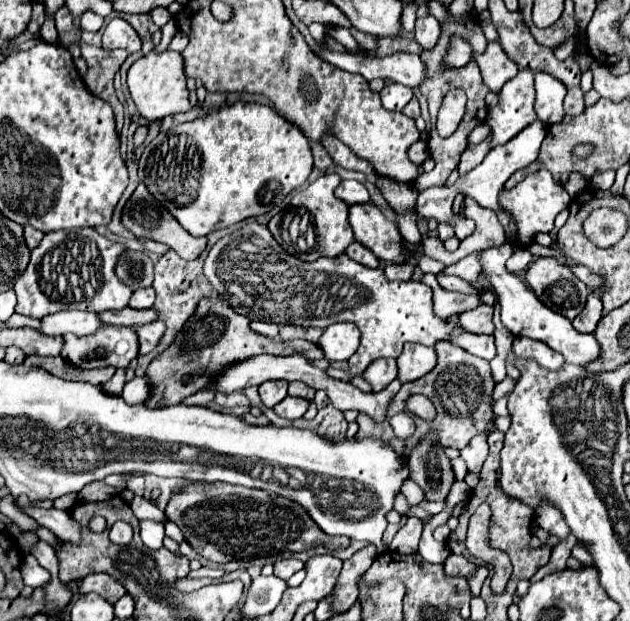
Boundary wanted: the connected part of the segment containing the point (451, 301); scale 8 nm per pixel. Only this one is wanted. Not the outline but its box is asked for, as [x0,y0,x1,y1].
[421,273,481,321]

